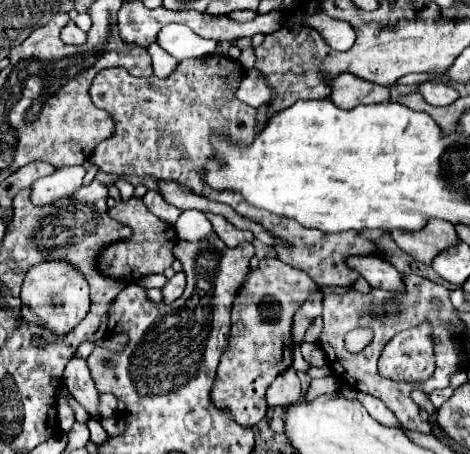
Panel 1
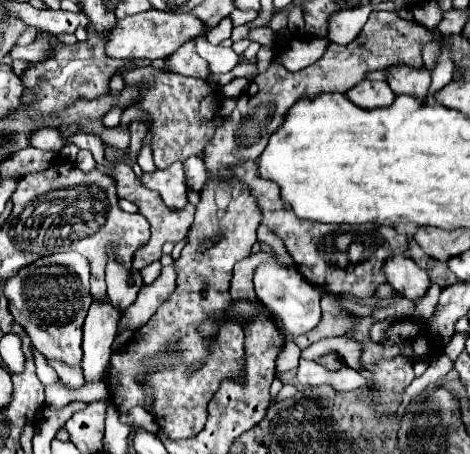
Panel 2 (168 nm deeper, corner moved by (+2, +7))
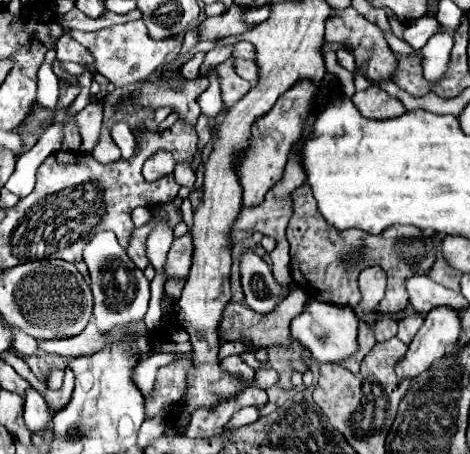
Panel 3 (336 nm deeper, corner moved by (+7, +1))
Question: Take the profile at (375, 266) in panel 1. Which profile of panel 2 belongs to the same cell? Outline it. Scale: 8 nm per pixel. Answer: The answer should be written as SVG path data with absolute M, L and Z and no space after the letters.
M407 253L389 259L383 271L389 279L389 285L393 285L397 293L401 293L411 301L421 299L431 287L431 279L427 271L421 269Z

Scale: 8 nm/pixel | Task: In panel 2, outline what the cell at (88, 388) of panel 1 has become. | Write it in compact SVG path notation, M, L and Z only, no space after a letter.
M61 251L37 259L5 281L5 297L15 321L27 331L31 343L47 357L79 367L83 359L81 337L83 323L93 303L89 293L89 263L83 255Z

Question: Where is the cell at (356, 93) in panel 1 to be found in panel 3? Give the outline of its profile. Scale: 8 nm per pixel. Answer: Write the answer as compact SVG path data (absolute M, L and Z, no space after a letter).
M372 85L364 91L356 91L352 95L352 103L366 119L390 119L406 111L396 97L390 97L378 85Z

